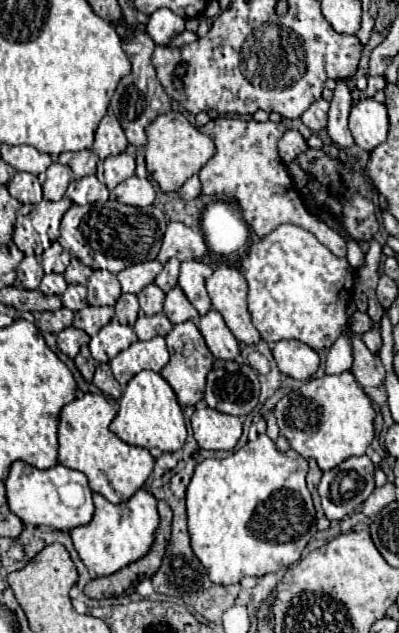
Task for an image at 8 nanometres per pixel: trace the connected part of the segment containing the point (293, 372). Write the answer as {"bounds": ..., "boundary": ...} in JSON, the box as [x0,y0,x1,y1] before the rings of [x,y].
{"bounds":[273,341,319,381],"boundary":[[[279,341],[273,347],[273,357],[283,375],[305,381],[319,369],[319,355],[301,341]]]}

